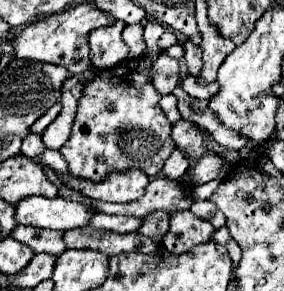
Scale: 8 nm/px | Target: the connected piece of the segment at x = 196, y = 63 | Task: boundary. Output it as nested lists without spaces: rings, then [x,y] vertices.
[[[190,41],[182,43],[182,47],[186,51],[184,59],[186,59],[186,65],[188,65],[188,73],[192,73],[192,75],[198,77],[198,73],[202,71],[202,55],[200,55],[200,51]]]

